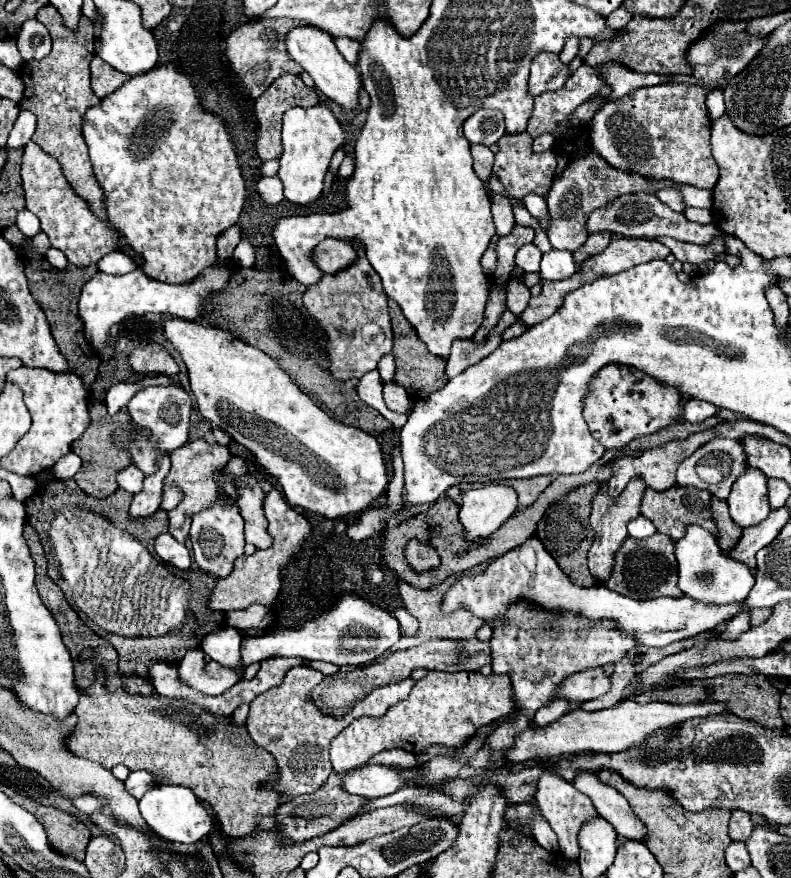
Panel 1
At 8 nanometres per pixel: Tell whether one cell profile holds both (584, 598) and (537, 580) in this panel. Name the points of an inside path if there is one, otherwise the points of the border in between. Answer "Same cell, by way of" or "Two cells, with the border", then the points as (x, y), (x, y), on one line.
Same cell, by way of (558, 591)

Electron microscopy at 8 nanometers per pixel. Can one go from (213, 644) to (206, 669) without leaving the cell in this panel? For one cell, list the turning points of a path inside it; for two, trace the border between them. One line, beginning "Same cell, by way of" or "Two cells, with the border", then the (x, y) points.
Two cells, with the border (201, 648), (207, 654), (207, 657), (209, 657), (209, 659), (215, 660), (217, 663), (223, 664), (225, 667), (233, 668), (234, 670), (238, 671)

